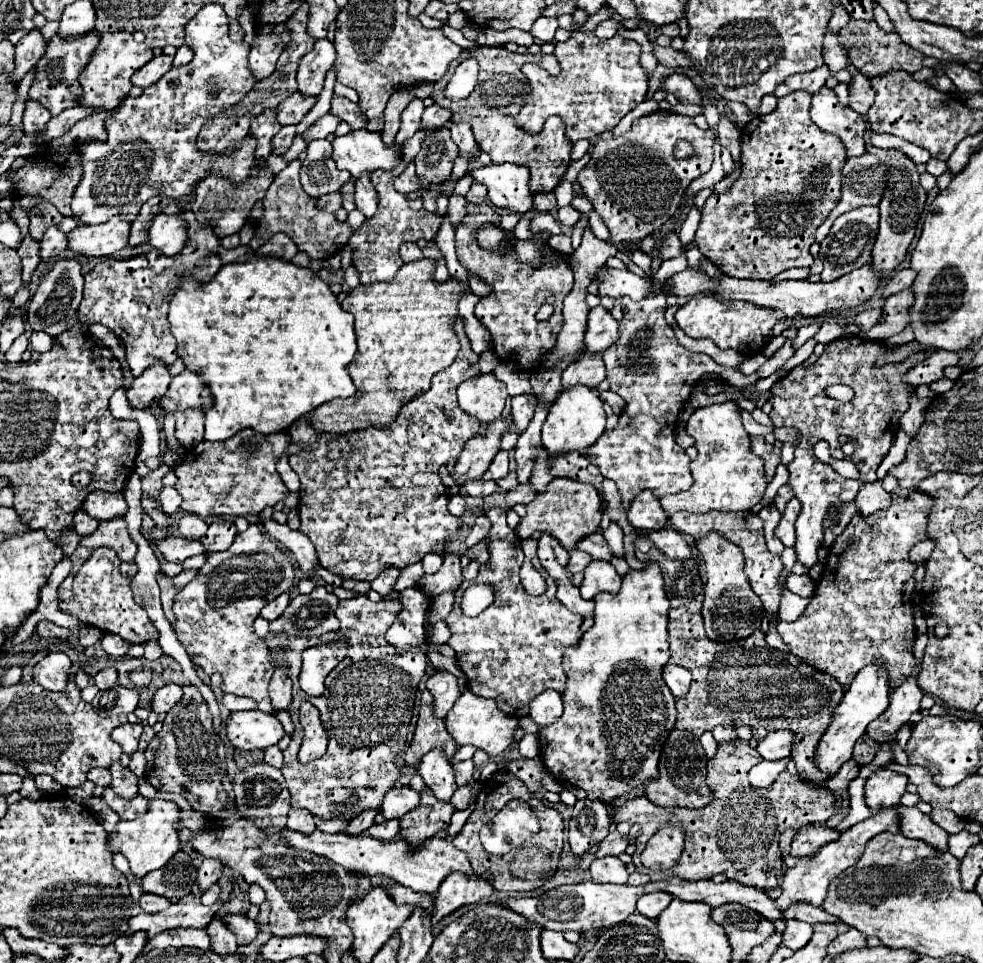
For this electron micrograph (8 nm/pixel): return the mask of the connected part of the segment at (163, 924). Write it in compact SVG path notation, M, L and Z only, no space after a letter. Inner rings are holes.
M184 896L174 902L168 910L156 914L138 914L128 918L128 932L146 932L148 938L154 938L160 932L176 928L206 928L208 922L218 914L220 902L206 908L200 898Z

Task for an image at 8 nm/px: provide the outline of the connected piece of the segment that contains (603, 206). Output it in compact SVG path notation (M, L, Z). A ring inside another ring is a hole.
M660 110L634 120L632 128L618 138L612 138L610 132L600 134L592 150L594 162L580 170L578 182L610 230L610 240L614 244L638 242L660 230L676 214L688 184L710 170L712 144L712 130L700 130L690 116ZM678 140L692 142L696 156L688 160L674 158Z

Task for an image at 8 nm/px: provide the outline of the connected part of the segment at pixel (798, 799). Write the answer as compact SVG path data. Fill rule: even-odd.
M732 740L732 742L724 742L718 744L718 752L714 758L708 760L706 768L706 782L708 788L712 790L712 802L708 802L708 806L700 808L700 810L688 810L688 808L662 808L656 806L652 802L648 802L646 796L628 800L624 806L620 806L614 814L614 822L630 822L634 826L640 828L640 836L636 838L636 852L632 856L636 870L638 872L646 872L652 880L668 880L674 876L680 876L682 880L702 880L702 878L712 878L716 874L724 874L728 876L728 880L736 880L740 884L746 886L756 886L762 890L774 888L778 886L778 872L782 870L782 852L778 846L778 838L784 830L788 828L800 828L806 822L826 822L834 812L836 812L836 796L832 790L822 788L822 786L814 786L810 782L802 782L798 778L792 778L792 774L788 774L786 770L776 778L776 782L770 788L758 790L748 782L748 770L760 762L760 754L744 740ZM656 822L682 822L684 830L686 830L686 846L682 852L682 858L678 860L678 864L672 870L664 870L664 872L652 872L646 866L642 866L640 862L640 852L644 850L648 838L656 832Z

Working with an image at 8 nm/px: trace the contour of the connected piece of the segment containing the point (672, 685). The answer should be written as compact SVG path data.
M666 664L662 670L662 678L668 684L668 688L672 690L672 694L678 698L688 692L688 686L692 680L690 672L684 666L676 666L676 664Z

